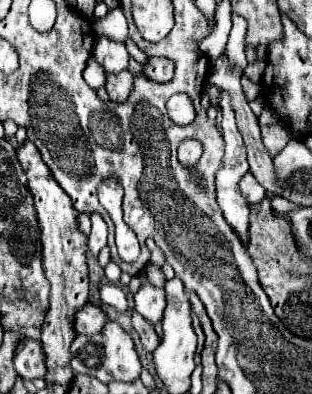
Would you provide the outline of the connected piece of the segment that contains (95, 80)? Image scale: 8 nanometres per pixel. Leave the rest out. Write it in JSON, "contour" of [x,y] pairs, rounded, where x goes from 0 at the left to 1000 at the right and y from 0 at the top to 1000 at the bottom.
{"contour":[[[295,147],[288,157],[282,157],[282,168],[276,168],[276,178],[269,178],[269,203],[301,223],[301,228],[314,228],[314,223],[327,223],[333,213],[340,213],[340,183],[333,183],[333,173]]]}

